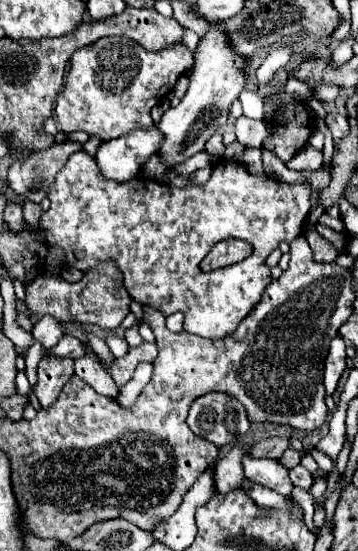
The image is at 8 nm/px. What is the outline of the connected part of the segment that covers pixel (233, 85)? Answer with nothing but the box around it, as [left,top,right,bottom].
[156,22,248,168]

